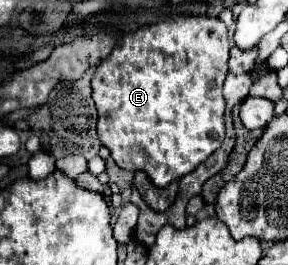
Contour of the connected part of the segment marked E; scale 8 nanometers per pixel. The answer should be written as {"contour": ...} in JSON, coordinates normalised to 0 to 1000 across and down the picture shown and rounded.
{"contour":[[[632,60],[438,128],[389,204],[354,226],[319,294],[319,370],[340,415],[340,521],[382,566],[396,611],[431,642],[493,642],[535,702],[569,709],[590,687],[660,657],[778,528],[771,317],[792,279],[799,136],[757,68]]]}

